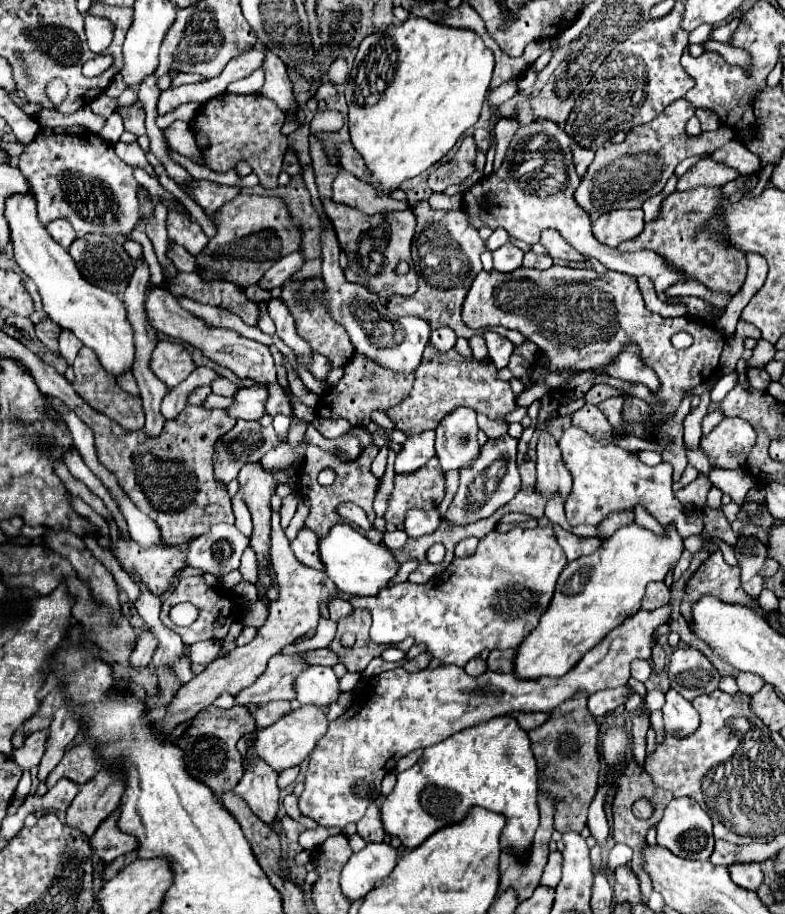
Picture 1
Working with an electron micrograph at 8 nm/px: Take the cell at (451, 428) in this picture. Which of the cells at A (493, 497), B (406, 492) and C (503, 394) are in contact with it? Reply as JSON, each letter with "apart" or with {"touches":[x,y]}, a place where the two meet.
{"A":{"touches":[473,461]},"B":{"touches":[439,464]},"C":{"touches":[453,411]}}

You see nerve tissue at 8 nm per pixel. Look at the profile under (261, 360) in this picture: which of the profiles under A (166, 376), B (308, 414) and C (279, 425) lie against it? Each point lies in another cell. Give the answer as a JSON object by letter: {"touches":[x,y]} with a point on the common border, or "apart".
{"A":{"touches":[172,338]},"B":{"touches":[290,402]},"C":{"touches":[282,415]}}

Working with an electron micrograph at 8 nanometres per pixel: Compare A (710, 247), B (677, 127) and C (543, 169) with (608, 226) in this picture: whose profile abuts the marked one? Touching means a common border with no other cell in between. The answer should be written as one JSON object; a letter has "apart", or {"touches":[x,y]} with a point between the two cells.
{"A":{"touches":[633,237]},"B":{"touches":[622,208]},"C":{"touches":[598,240]}}

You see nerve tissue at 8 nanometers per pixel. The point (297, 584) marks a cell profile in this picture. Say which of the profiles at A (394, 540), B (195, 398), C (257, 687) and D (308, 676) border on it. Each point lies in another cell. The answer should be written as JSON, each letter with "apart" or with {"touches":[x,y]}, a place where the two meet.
{"A":"apart","B":"apart","C":{"touches":[258,675]},"D":"apart"}

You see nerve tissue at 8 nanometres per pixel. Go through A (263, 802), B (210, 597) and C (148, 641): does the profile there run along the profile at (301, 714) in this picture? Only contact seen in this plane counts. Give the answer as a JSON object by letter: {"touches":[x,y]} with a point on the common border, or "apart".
{"A":{"touches":[268,766]},"B":"apart","C":"apart"}

